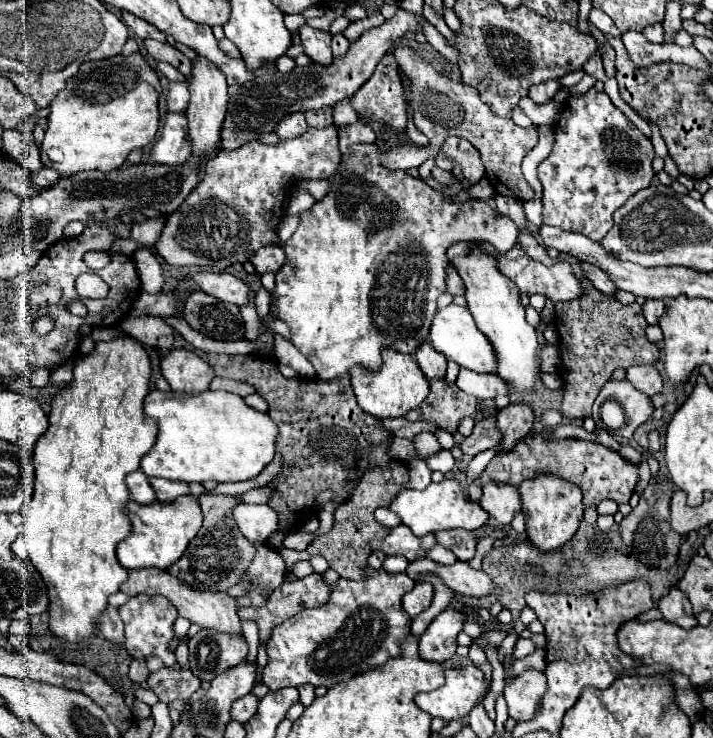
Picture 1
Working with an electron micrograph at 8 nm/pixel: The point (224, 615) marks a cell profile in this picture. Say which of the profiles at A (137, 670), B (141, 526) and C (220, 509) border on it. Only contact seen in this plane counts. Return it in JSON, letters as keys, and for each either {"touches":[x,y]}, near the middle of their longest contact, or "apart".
{"A":"apart","B":{"touches":[147,567]},"C":{"touches":[190,585]}}

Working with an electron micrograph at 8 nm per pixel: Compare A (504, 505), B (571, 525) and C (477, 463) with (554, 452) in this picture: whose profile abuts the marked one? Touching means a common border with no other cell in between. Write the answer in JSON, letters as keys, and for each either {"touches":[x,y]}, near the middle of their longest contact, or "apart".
{"A":{"touches":[501,483]},"B":{"touches":[558,478]},"C":{"touches":[486,465]}}

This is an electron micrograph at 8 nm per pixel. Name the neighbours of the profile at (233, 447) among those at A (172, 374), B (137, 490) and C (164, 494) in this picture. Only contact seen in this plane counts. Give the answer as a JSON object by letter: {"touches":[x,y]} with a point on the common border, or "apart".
{"A":{"touches":[189,392]},"B":{"touches":[143,472]},"C":{"touches":[169,479]}}

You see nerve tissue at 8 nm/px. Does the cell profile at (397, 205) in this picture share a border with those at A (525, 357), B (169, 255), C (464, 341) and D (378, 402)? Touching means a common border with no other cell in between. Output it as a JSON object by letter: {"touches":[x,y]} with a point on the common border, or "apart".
{"A":{"touches":[452,244]},"B":{"touches":[338,168]},"C":{"touches":[430,324]},"D":{"touches":[381,359]}}

